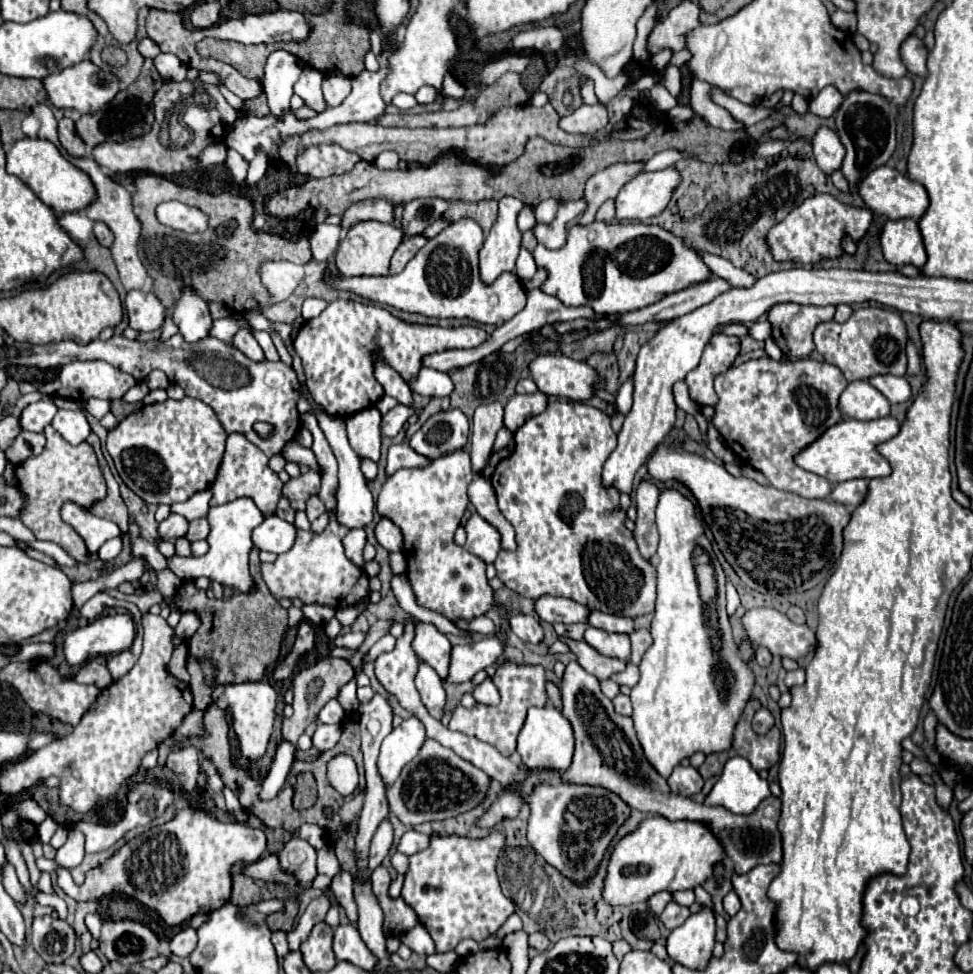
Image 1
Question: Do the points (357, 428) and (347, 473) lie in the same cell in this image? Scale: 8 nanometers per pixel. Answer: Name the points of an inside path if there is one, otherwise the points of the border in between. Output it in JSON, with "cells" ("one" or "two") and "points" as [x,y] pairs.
{"cells":"two","points":[[345,418],[346,431],[350,445],[352,446],[352,449],[354,449],[354,451],[360,456],[361,460]]}

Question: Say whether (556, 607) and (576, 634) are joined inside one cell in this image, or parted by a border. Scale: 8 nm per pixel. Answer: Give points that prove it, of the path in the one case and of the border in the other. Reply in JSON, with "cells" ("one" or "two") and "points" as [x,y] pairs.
{"cells":"two","points":[[553,624],[588,624]]}

